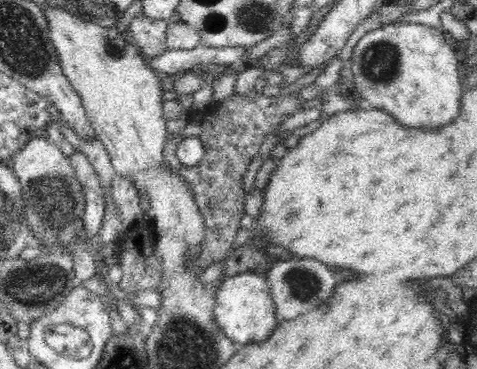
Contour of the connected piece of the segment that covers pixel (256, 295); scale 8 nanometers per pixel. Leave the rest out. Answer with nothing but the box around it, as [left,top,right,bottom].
[215,271,280,347]

